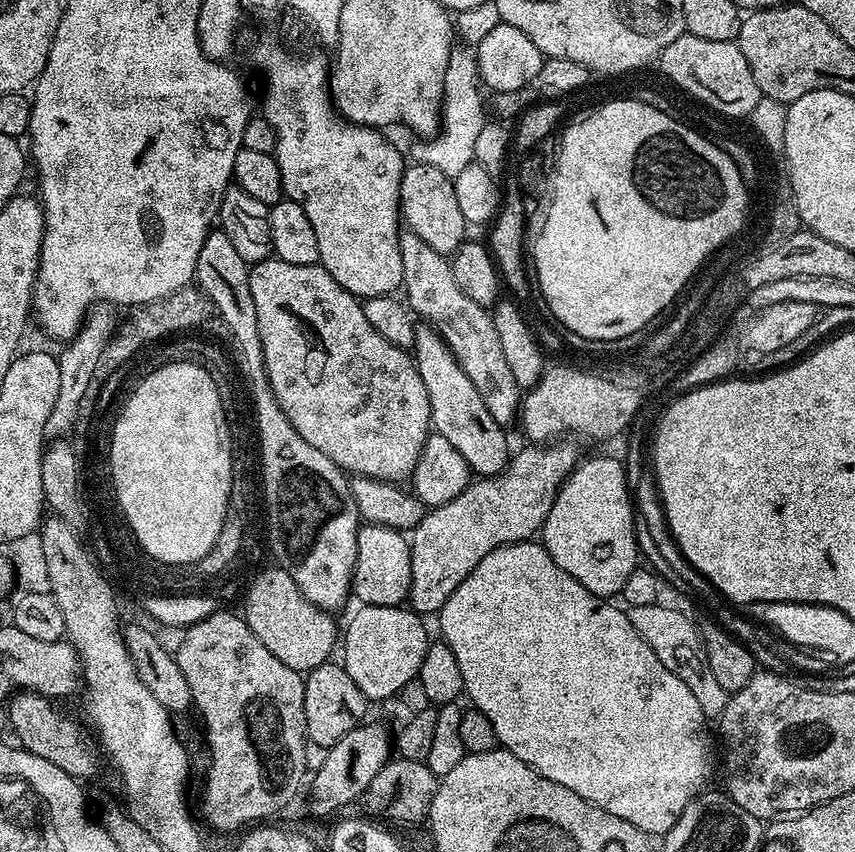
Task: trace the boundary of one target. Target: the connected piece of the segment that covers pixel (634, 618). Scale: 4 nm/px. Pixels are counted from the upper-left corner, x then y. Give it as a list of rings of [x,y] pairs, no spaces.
[[[661,602],[654,606],[628,608],[630,622],[634,626],[634,630],[638,630],[638,634],[642,634],[642,638],[650,646],[650,650],[654,650],[654,654],[658,654],[662,666],[666,666],[666,670],[678,674],[678,678],[682,678],[682,682],[686,682],[686,686],[690,686],[690,690],[694,690],[694,698],[698,698],[698,706],[702,706],[704,717],[718,718],[724,713],[730,693],[722,690],[722,686],[718,686],[718,682],[710,670],[710,662],[706,662],[706,650],[700,637],[697,621],[692,621],[686,613],[679,612],[676,608],[667,608],[666,604]]]

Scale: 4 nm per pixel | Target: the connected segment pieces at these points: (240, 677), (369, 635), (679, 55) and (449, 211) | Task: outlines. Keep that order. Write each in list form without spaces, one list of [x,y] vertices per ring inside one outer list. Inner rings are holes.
[[[217,610],[196,624],[191,624],[183,629],[184,641],[180,649],[175,649],[174,655],[178,666],[182,666],[182,674],[186,674],[186,682],[190,682],[190,694],[195,711],[200,711],[204,719],[204,732],[208,735],[208,748],[212,751],[212,761],[208,764],[208,785],[204,788],[204,816],[220,832],[236,832],[247,829],[249,826],[268,822],[271,816],[276,816],[300,792],[300,783],[304,780],[304,767],[308,764],[308,748],[310,741],[306,730],[306,714],[304,713],[304,676],[299,672],[290,670],[286,662],[278,662],[262,642],[250,630],[244,621],[243,615]]]
[[[369,604],[357,607],[357,612],[348,620],[348,629],[342,632],[342,652],[344,657],[342,663],[344,668],[354,678],[358,690],[362,690],[364,697],[370,702],[376,700],[388,700],[396,696],[408,683],[415,681],[420,675],[422,658],[426,658],[430,637],[424,629],[424,624],[419,615],[413,612],[411,607],[401,606],[391,608],[390,606],[370,606]]]
[[[685,34],[674,38],[674,42],[660,52],[659,64],[670,83],[677,84],[682,91],[689,92],[694,99],[724,116],[751,117],[754,106],[760,101],[758,82],[754,82],[754,74],[750,74],[739,43],[730,40],[710,42],[710,38]]]
[[[412,162],[407,165],[400,183],[400,215],[407,231],[418,234],[426,246],[438,250],[438,254],[451,257],[465,243],[466,225],[462,210],[458,210],[458,197],[454,194],[453,177],[442,174],[429,164]]]

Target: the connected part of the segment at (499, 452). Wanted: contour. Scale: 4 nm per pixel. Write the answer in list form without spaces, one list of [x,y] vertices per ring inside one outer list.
[[[417,327],[414,359],[430,398],[435,435],[446,438],[446,442],[450,442],[450,446],[454,446],[454,450],[466,458],[468,469],[477,477],[497,476],[504,471],[510,459],[508,436],[504,433],[507,431],[494,422],[490,410],[486,410],[486,402],[482,402],[482,394],[478,394],[478,386],[466,378],[466,370],[458,366],[447,342],[437,334],[435,328]]]

